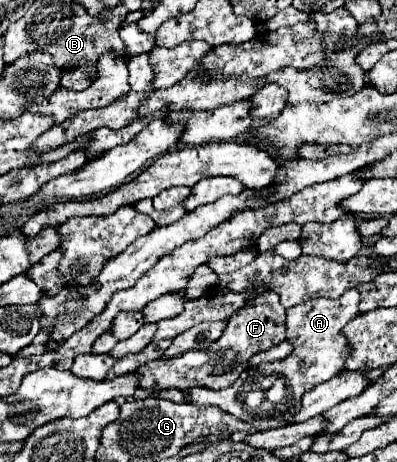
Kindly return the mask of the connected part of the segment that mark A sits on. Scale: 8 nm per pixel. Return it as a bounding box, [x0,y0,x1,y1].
[184,289,360,431]

